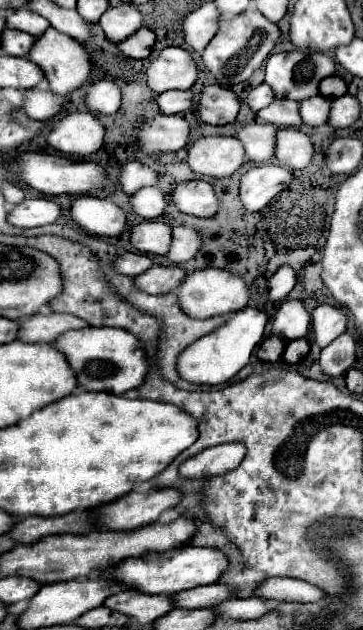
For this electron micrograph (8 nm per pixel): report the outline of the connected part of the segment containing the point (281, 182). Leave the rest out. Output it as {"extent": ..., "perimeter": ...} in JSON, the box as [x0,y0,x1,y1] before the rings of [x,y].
{"extent":[240,165,294,211],"perimeter":[[[276,165],[254,167],[242,175],[240,199],[248,211],[260,211],[294,181],[292,171]]]}

